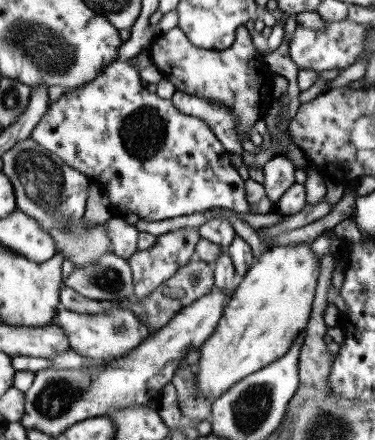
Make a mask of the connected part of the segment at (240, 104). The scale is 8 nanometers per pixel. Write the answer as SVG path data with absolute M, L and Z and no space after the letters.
M244 26L235 30L235 41L224 52L196 48L178 27L154 37L148 50L152 65L175 90L226 104L236 114L239 139L243 146L249 147L249 134L254 123L262 118L264 111L275 101L270 89L275 75L264 65Z

